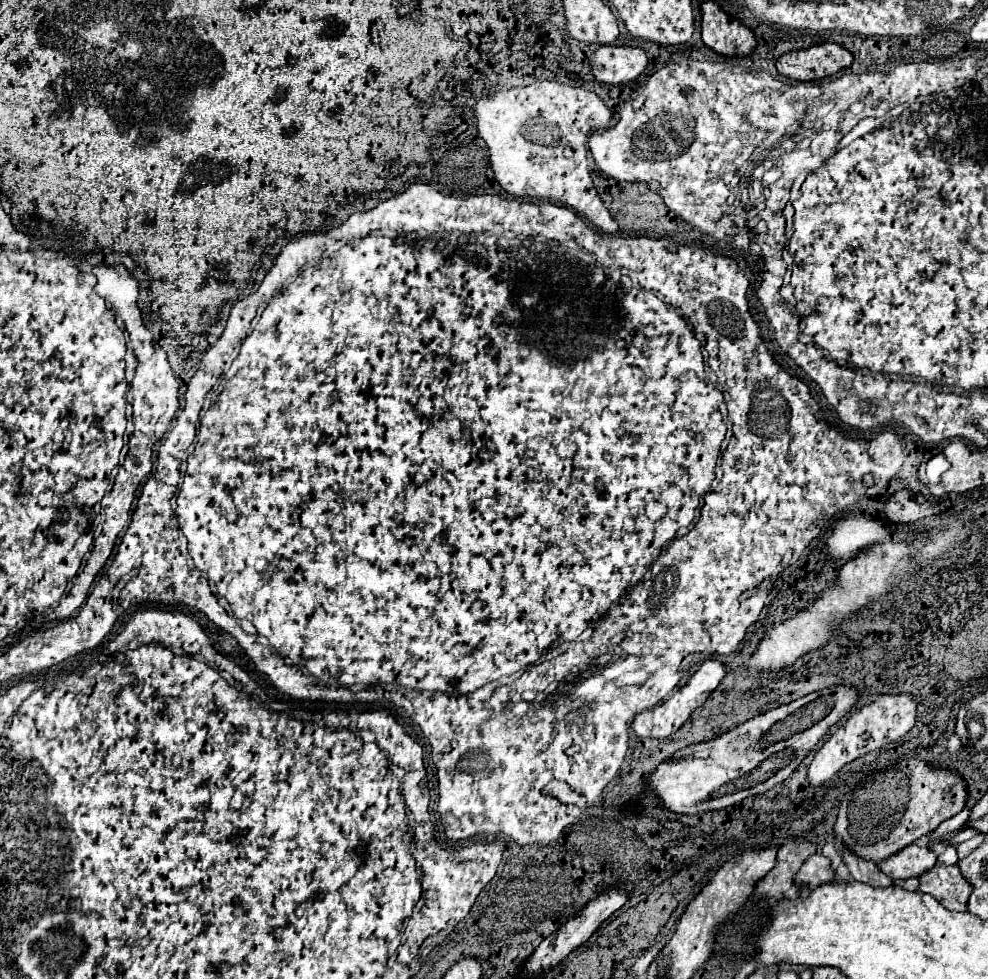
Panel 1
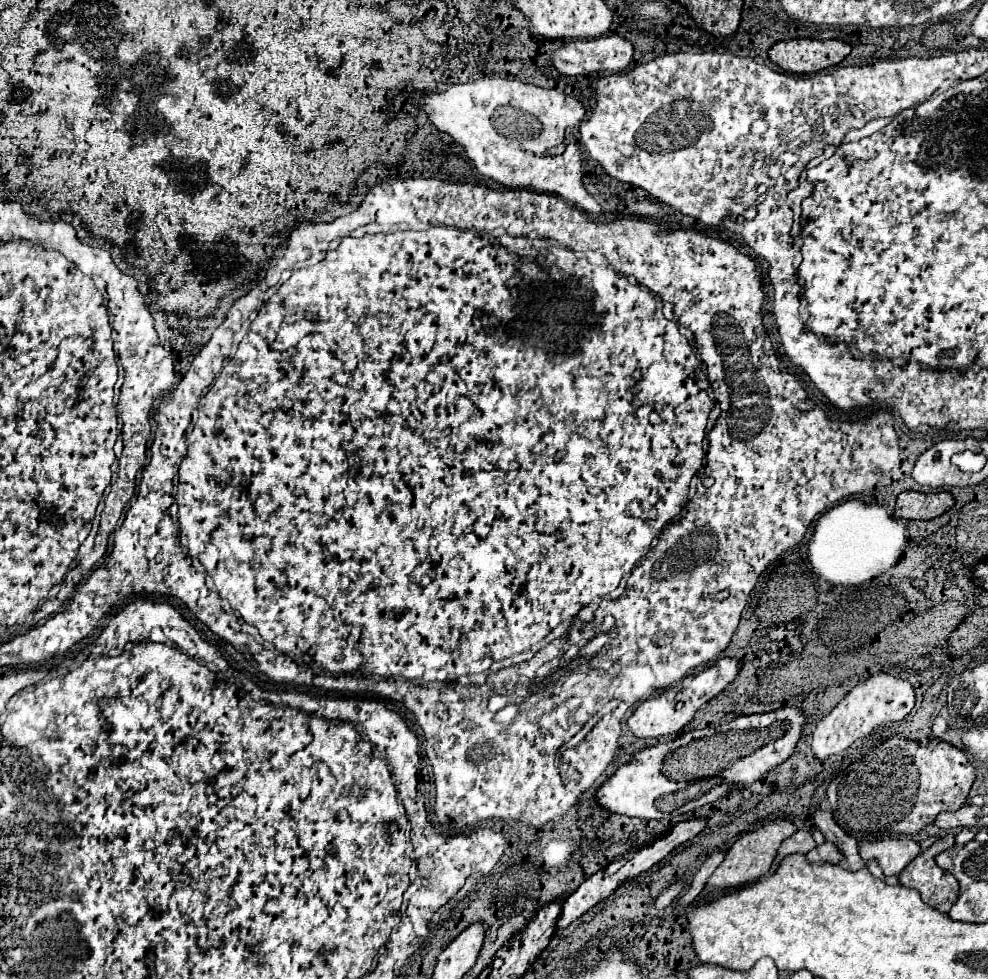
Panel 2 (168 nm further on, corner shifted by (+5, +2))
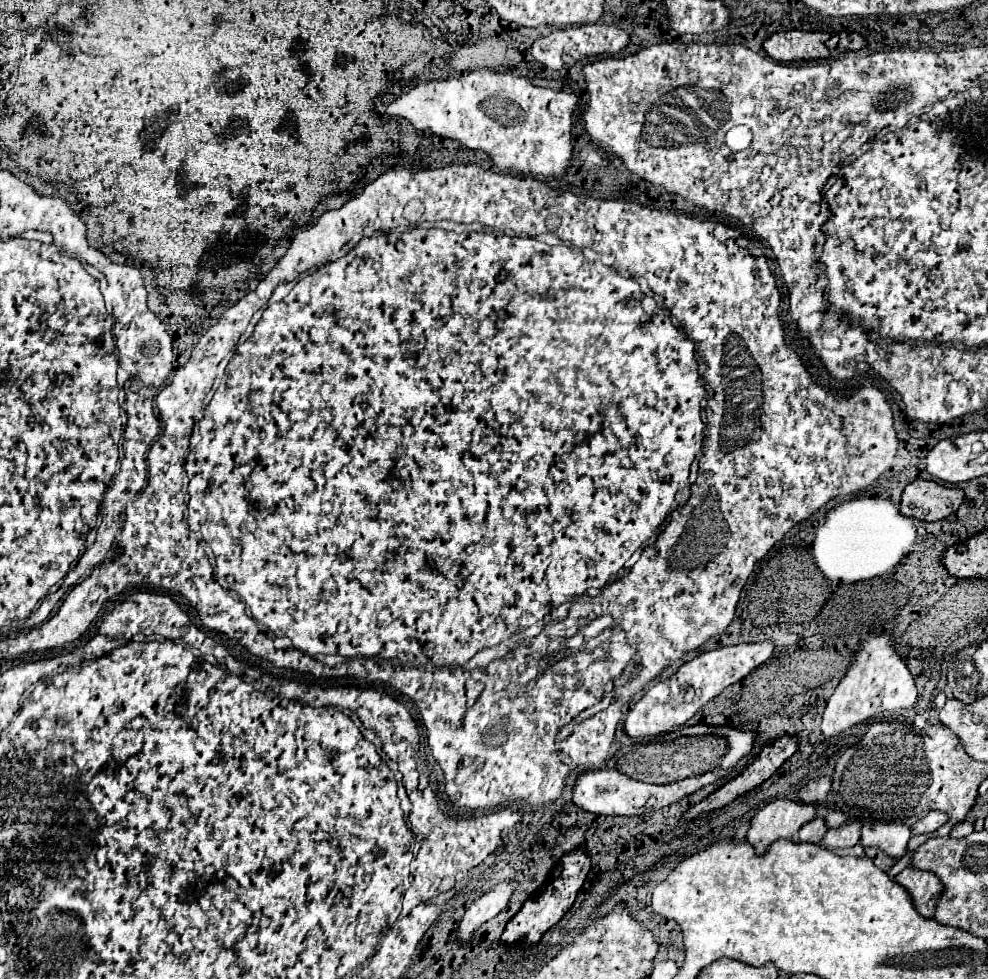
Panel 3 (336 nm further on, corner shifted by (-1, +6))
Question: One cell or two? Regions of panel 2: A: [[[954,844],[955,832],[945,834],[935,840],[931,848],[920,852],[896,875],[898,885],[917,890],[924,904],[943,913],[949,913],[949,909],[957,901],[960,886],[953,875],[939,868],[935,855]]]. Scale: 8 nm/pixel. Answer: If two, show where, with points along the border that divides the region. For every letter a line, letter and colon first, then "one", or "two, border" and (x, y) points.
A: one

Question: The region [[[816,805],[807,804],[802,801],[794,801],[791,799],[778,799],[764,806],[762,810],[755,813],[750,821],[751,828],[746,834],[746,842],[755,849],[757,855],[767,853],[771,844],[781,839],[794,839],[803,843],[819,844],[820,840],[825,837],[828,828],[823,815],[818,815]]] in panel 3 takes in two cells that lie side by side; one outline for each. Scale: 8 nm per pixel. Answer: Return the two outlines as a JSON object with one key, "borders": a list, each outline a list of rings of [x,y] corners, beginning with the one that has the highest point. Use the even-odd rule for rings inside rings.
{"borders":[[[[778,799],[755,813],[746,842],[757,855],[767,853],[771,844],[781,839],[794,839],[801,827],[818,816],[816,805],[791,799]]],[[[818,815],[801,827],[799,833],[796,834],[796,838],[799,842],[819,844],[827,831],[828,828],[826,827],[823,815]]]]}

